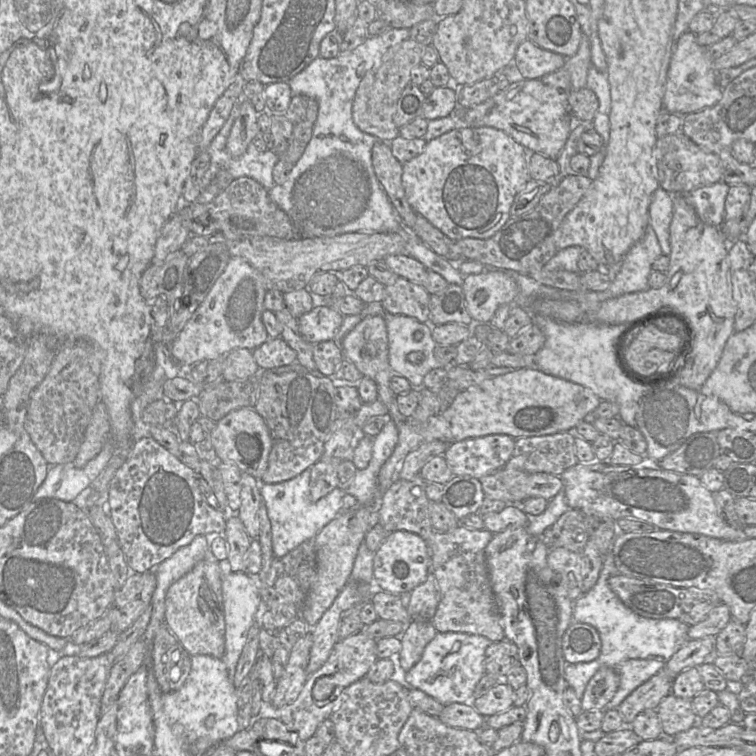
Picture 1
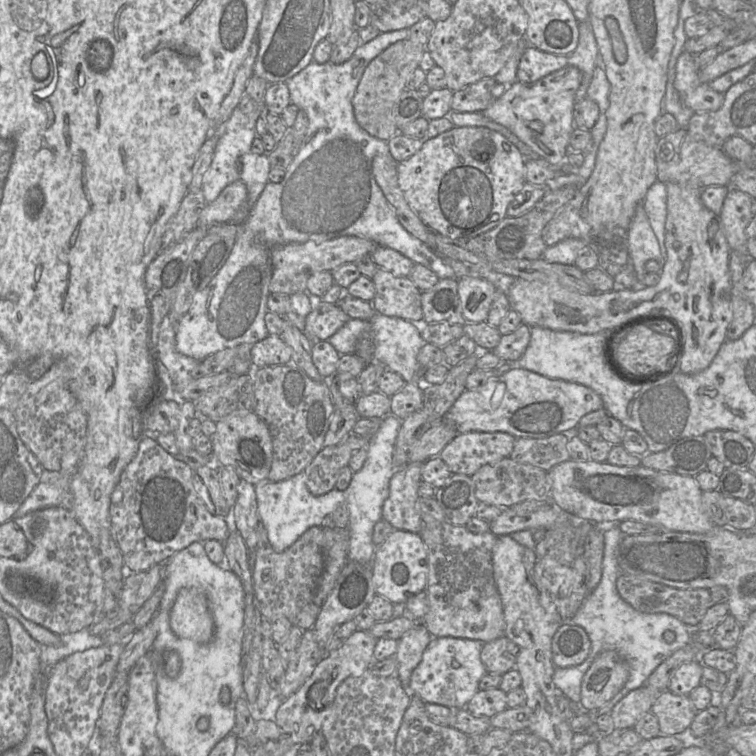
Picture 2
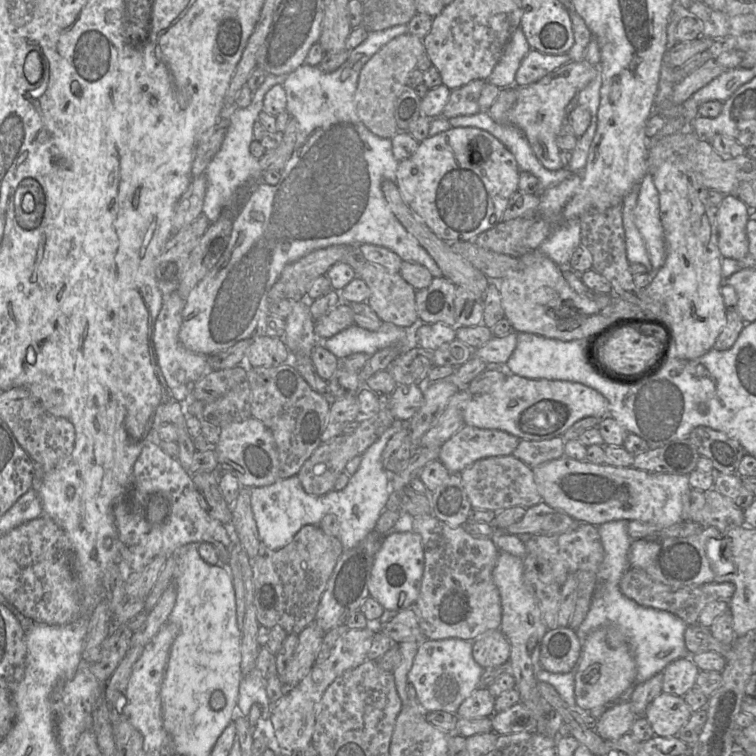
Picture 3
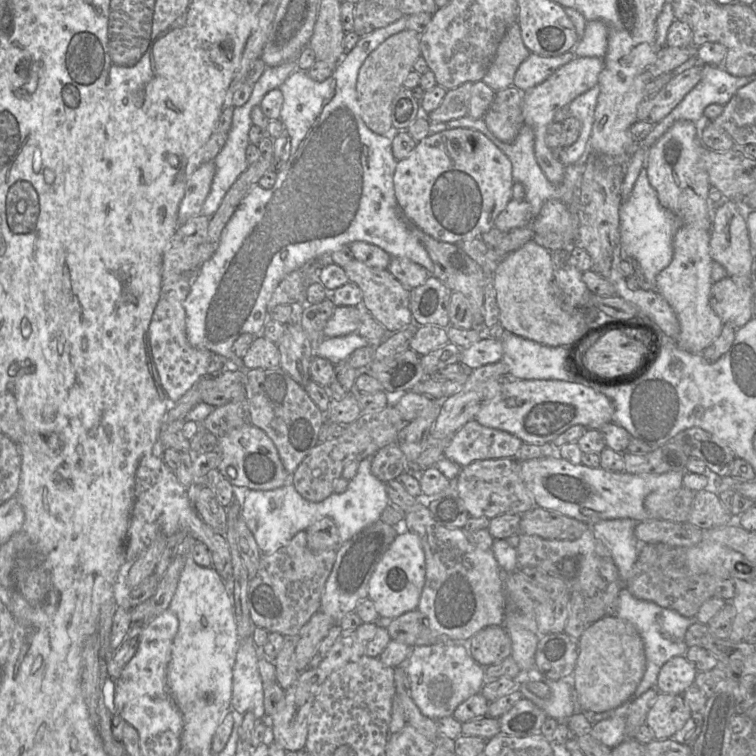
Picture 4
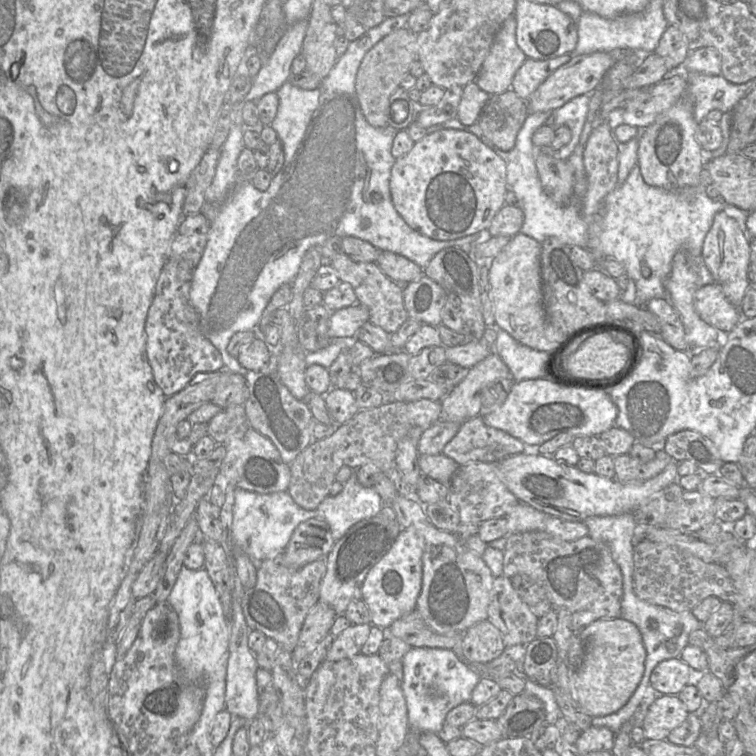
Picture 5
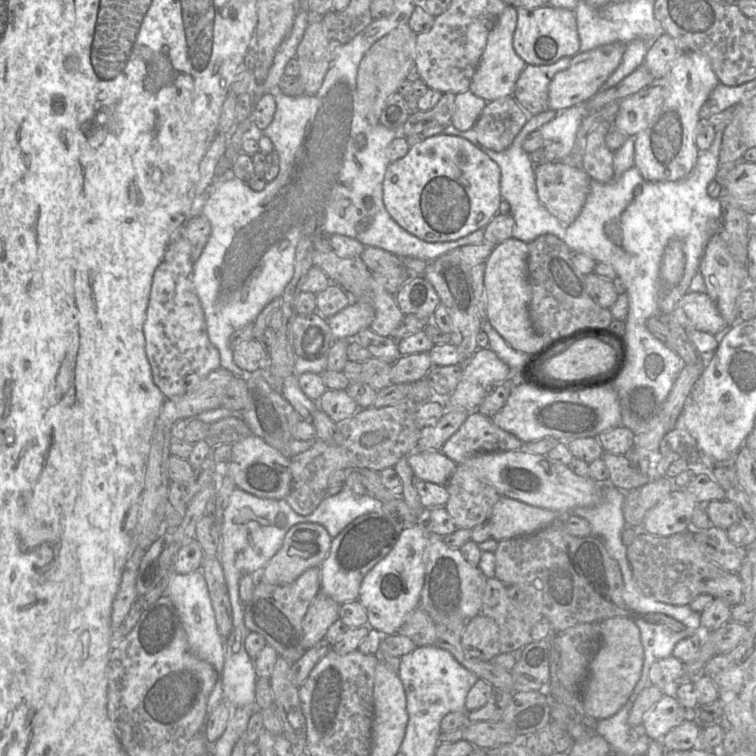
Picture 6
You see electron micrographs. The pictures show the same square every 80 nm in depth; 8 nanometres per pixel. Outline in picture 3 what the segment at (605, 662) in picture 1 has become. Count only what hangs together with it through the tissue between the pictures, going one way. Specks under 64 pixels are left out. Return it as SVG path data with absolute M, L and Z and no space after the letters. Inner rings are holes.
M615 520L596 526L604 549L604 559L597 573L598 588L592 598L590 609L577 631L581 639L584 639L597 628L617 626L626 637L637 665L634 683L614 700L586 711L579 708L576 703L574 670L569 673L552 673L541 669L537 674L538 681L553 686L570 708L582 715L587 713L597 720L613 707L629 702L638 685L662 673L668 664L687 654L684 635L688 625L681 618L664 610L640 606L628 599L620 590L620 580L630 568L628 553L633 540L627 532L628 522L628 520Z

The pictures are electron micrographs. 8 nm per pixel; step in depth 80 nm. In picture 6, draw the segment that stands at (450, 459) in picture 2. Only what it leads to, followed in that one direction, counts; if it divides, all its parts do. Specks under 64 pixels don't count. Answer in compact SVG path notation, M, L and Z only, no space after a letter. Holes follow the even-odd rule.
M473 411L441 452L458 465L479 453L522 449L523 442L519 438L495 425L490 417Z

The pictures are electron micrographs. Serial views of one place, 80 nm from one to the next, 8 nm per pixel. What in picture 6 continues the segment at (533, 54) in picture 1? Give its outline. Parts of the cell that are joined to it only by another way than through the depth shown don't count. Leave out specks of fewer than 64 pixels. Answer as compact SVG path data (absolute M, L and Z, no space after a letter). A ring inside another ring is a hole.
M562 57L549 65L527 64L516 81L513 97L529 116L549 110L549 84L555 74L569 65L571 57Z

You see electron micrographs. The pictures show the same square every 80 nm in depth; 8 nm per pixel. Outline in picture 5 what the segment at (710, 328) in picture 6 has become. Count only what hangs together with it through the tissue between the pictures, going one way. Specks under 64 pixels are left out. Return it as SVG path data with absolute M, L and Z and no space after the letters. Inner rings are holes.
M715 282L698 287L693 303L699 317L723 336L743 319L740 309L727 300L722 287Z

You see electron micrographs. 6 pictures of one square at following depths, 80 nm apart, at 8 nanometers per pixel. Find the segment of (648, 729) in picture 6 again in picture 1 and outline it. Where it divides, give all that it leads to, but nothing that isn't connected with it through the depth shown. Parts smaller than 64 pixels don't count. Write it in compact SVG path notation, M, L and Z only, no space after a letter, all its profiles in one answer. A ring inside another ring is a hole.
M669 694L656 708L663 730L663 736L672 738L698 723L692 701Z

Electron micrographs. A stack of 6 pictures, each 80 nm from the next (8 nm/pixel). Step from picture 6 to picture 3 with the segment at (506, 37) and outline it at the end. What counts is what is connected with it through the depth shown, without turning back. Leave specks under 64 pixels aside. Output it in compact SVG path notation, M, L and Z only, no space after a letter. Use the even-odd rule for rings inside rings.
M517 28L507 43L500 60L488 77L487 82L500 89L513 86L517 70L530 50L531 47L522 28Z

